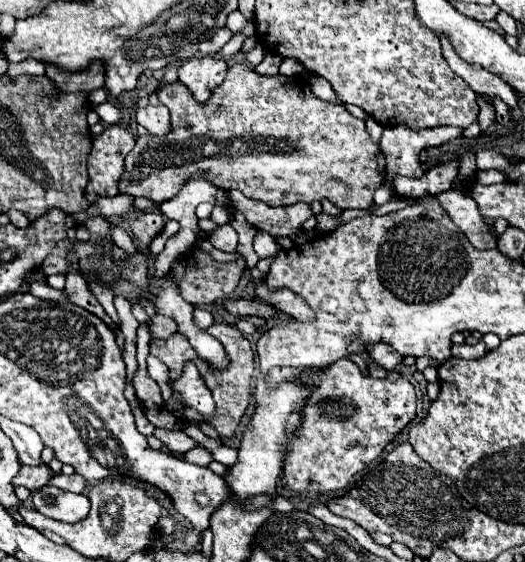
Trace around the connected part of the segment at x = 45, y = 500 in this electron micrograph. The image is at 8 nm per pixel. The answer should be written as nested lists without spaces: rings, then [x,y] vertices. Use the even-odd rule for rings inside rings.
[[[41,487],[33,493],[35,509],[63,523],[77,523],[89,513],[89,499],[83,493],[69,493],[57,487]]]

